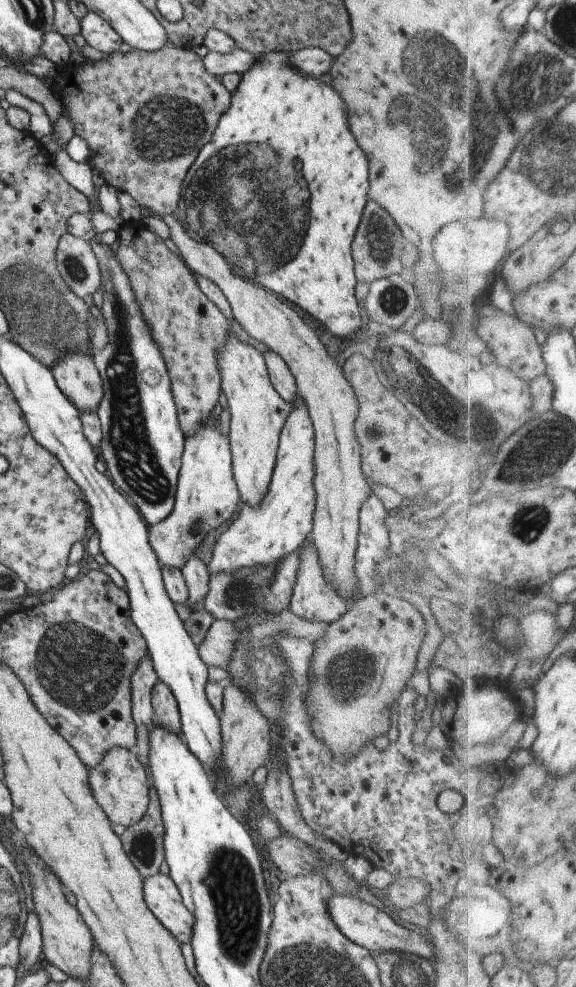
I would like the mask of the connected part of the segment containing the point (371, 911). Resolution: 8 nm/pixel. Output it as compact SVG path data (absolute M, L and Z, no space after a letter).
M331 894L328 896L327 910L334 925L345 938L360 947L366 948L369 952L401 951L407 955L433 960L433 946L431 946L431 942L427 942L427 938L423 934L395 924L385 912L365 903L357 896Z

